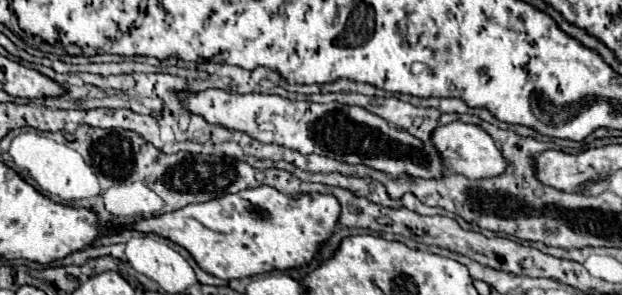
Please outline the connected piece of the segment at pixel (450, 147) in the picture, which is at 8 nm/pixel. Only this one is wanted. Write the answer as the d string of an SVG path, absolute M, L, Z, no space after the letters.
M452 122L446 126L438 126L432 132L432 142L440 150L446 168L464 174L466 178L494 178L508 170L508 162L502 156L496 142L486 134L480 126L464 124L464 122Z

